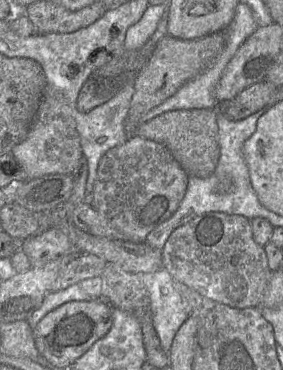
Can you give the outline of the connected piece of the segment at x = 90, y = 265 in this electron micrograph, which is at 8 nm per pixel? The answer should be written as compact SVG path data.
M81 254L75 257L60 273L50 292L64 290L83 280L101 277L107 263L93 254Z

